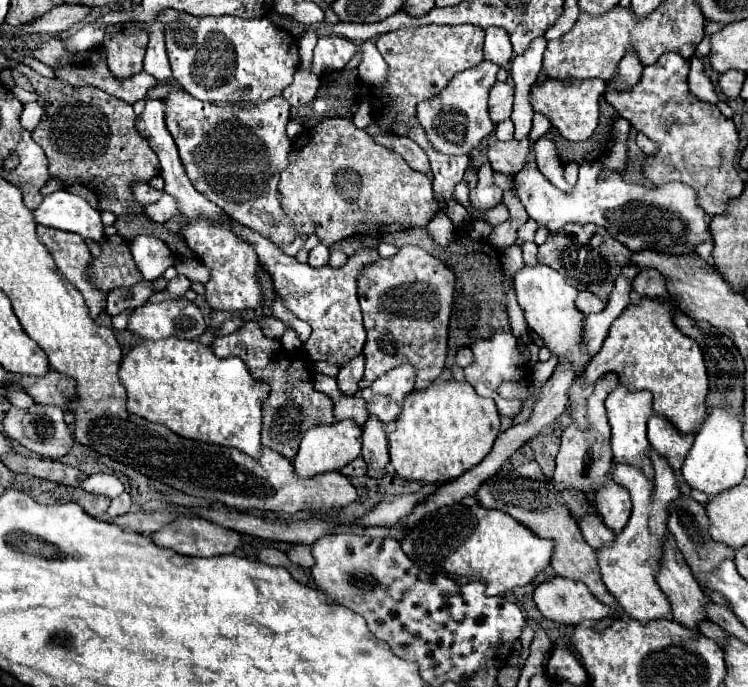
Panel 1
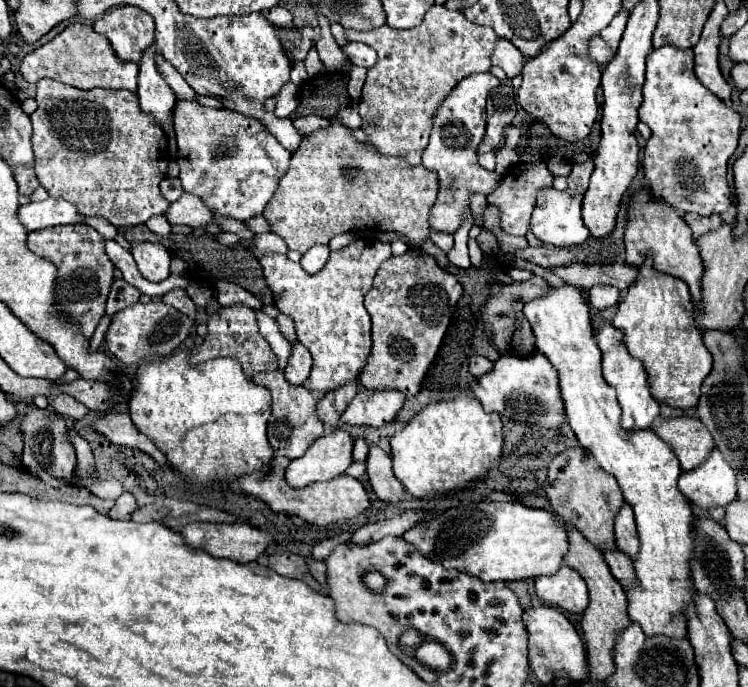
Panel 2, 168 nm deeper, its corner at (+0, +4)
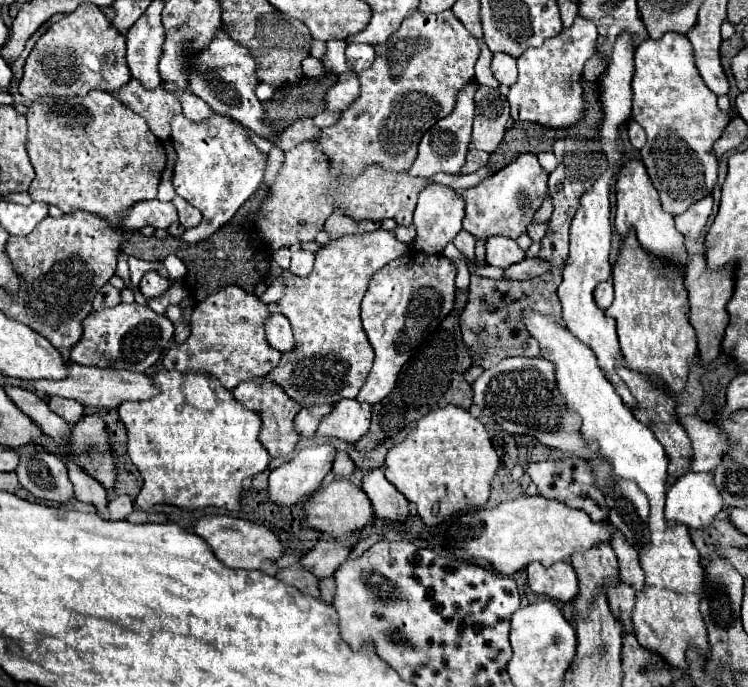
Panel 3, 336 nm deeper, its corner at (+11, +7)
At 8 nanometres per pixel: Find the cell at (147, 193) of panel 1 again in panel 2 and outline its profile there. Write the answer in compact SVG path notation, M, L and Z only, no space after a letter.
M163 178L159 188L161 188L161 194L163 194L169 202L175 202L175 200L179 198L179 194L181 194L181 182L179 182L179 178L175 178L175 180Z

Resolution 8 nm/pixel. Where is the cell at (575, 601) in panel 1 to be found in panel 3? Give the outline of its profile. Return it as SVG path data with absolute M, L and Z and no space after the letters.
M530 563L526 571L528 585L538 595L548 595L556 601L568 603L578 593L578 579L570 563L556 563L548 569L540 563Z

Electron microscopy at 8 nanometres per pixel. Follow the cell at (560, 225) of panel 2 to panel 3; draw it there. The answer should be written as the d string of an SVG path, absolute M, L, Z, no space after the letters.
M532 221L532 225L528 227L528 237L532 241L540 241L546 235L546 231L548 231L548 223L536 223L536 221Z

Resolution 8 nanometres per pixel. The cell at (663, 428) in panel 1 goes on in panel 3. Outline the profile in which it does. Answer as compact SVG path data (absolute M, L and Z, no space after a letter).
M692 415L680 419L680 423L686 429L688 437L692 439L692 447L694 447L692 471L714 473L722 457L730 451L732 443L728 443L728 435L722 433L718 427Z

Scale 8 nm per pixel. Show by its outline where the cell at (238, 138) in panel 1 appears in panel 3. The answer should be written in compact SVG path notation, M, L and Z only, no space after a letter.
M218 113L212 115L212 121L208 119L208 123L192 123L184 119L184 115L178 115L172 121L170 137L178 153L172 179L174 189L202 213L202 223L180 235L182 243L194 245L208 239L214 231L228 223L260 187L266 169L266 155L256 149L248 137L248 131L240 123Z

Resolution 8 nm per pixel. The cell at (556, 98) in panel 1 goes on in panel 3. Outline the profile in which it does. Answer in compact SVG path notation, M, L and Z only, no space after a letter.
M576 17L574 25L568 31L544 41L538 49L528 49L518 59L518 83L508 91L510 115L516 121L534 121L546 127L570 127L574 125L584 111L580 77L584 63L594 55L596 47L596 25L582 17Z

